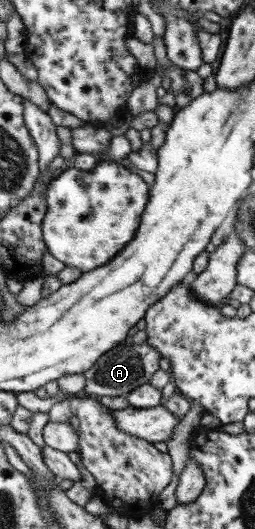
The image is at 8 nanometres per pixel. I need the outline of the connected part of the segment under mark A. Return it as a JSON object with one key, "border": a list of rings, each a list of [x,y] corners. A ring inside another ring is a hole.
{"border":[[[125,341],[117,347],[112,348],[102,356],[88,372],[84,373],[87,378],[87,385],[85,385],[85,394],[100,398],[107,397],[126,397],[145,384],[150,383],[151,378],[155,372],[161,370],[159,362],[161,362],[162,354],[149,345],[147,342],[142,344],[130,344]]]}

